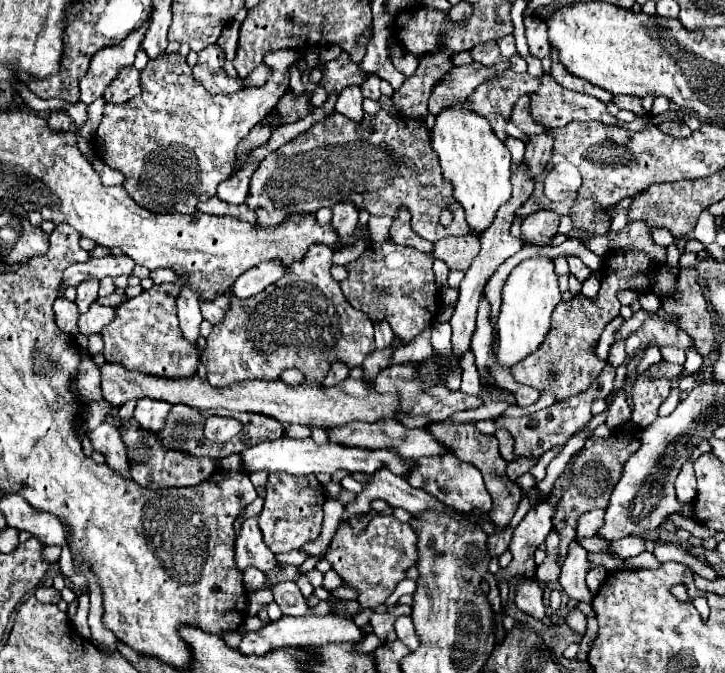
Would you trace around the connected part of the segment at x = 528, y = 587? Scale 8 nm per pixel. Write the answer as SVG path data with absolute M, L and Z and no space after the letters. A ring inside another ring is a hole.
M519 578L515 582L515 604L519 610L533 618L543 618L545 616L545 604L543 604L543 588L535 578Z

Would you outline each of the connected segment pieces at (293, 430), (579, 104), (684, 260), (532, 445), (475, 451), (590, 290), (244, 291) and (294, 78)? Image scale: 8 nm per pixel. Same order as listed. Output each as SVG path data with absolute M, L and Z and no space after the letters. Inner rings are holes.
M291 424L285 427L284 435L291 438L304 439L311 435L311 429L308 426Z
M543 76L541 88L531 94L531 116L535 118L535 122L543 124L545 128L559 128L559 126L569 124L571 120L583 120L583 122L595 120L595 122L603 122L603 124L625 126L625 129L631 131L645 130L647 126L651 126L651 120L649 118L641 118L641 116L637 116L633 122L621 122L613 114L609 114L605 102L601 102L597 98L591 98L591 96L585 96L585 94L577 94L573 90L567 90L561 84L557 84L551 76Z
M685 252L683 256L681 256L681 260L679 260L679 264L685 268L685 266L693 266L693 264L697 264L699 260L705 260L705 258L709 258L709 252Z
M607 362L603 372L597 376L597 380L585 392L579 392L579 394L569 396L565 400L559 400L551 408L537 410L531 416L521 416L521 418L497 416L493 420L495 428L505 428L505 430L509 430L513 434L513 438L515 438L515 454L517 456L535 456L535 458L539 458L545 450L549 450L553 446L559 446L559 444L565 444L579 428L585 426L585 422L591 420L591 400L607 398L611 388L613 388L613 380L615 380L615 368Z
M443 420L437 424L429 424L427 428L433 432L433 436L437 436L437 440L441 440L451 450L453 456L457 456L457 458L461 458L461 460L465 460L465 462L469 462L481 470L485 486L489 488L489 492L493 496L493 510L489 512L489 516L499 528L505 528L511 522L511 518L513 518L513 514L521 502L521 486L515 480L509 480L509 476L505 474L507 462L499 454L497 438L481 434L475 428L475 424L471 424L471 422L469 424L451 424L451 422Z
M594 272L582 283L581 294L594 300L597 297L597 282L600 282Z
M265 260L261 264L249 268L249 272L241 274L233 284L233 292L239 298L255 296L261 290L265 290L269 284L283 278L285 272L287 272L287 266L283 266L279 260Z
M294 64L290 68L290 88L292 88L293 92L297 94L297 96L301 95L305 91L305 87L302 83L301 74L296 64Z

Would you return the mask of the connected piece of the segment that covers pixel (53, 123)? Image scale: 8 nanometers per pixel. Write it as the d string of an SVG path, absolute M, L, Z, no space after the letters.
M57 110L57 112L51 112L47 124L49 124L49 128L53 128L53 132L67 132L67 130L71 130L73 120L69 118L67 112Z

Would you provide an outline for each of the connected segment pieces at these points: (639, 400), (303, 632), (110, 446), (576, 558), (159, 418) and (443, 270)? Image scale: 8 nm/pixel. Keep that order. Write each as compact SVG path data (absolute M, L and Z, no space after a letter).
M639 374L635 386L631 390L633 406L631 420L639 428L647 428L657 418L657 408L669 396L669 380L665 378L649 378L647 374Z
M305 614L305 616L283 616L277 622L269 622L263 630L259 632L245 632L243 634L243 642L239 646L239 652L245 654L267 654L273 652L277 648L285 648L285 646L325 646L329 642L363 642L365 640L365 630L359 628L355 624L353 618L341 616L341 614L327 614L327 616L317 616L317 614Z
M111 418L95 430L89 430L89 438L93 442L93 448L105 456L107 466L113 472L119 472L123 478L131 480L131 464L127 458L127 446L121 440L121 424Z
M573 540L569 544L569 552L565 556L561 576L559 576L559 582L561 582L561 586L569 598L575 598L581 602L591 602L593 594L585 586L585 574L587 572L589 572L587 550L577 540Z
M137 400L137 408L135 408L135 414L133 418L139 422L139 426L143 430L151 430L151 432L157 432L163 428L165 424L165 416L169 412L171 404L169 402L161 402L161 400Z
M435 259L433 263L433 271L436 277L436 285L438 289L442 289L447 286L447 277L449 268L440 259Z

